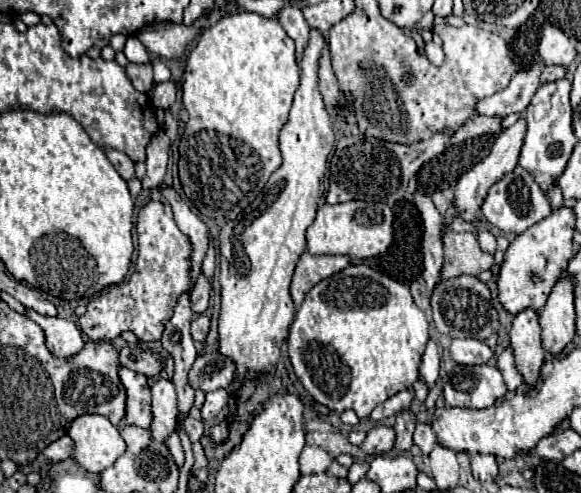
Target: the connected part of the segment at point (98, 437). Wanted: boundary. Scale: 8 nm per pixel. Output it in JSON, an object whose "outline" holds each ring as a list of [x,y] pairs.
{"outline":[[[85,414],[75,418],[69,436],[75,440],[73,458],[87,472],[103,472],[125,452],[125,440],[105,416]]]}

